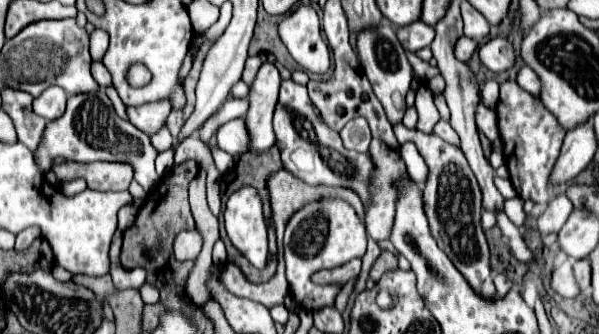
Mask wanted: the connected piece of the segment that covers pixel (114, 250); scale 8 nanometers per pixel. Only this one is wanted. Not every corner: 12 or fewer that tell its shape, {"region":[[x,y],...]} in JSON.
{"region":[[116,231],[110,247],[112,281],[116,291],[140,289],[146,275],[120,269],[122,233]]}

